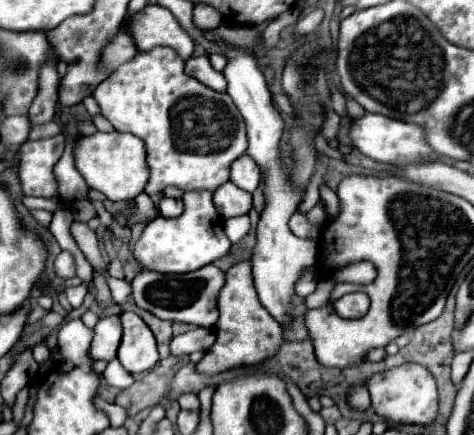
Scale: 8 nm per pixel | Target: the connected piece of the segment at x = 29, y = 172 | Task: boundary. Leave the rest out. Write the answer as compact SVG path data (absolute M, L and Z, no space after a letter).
M62 134L42 140L28 140L22 144L20 182L24 196L40 196L40 198L58 196L54 164L60 160L62 150L64 150Z

